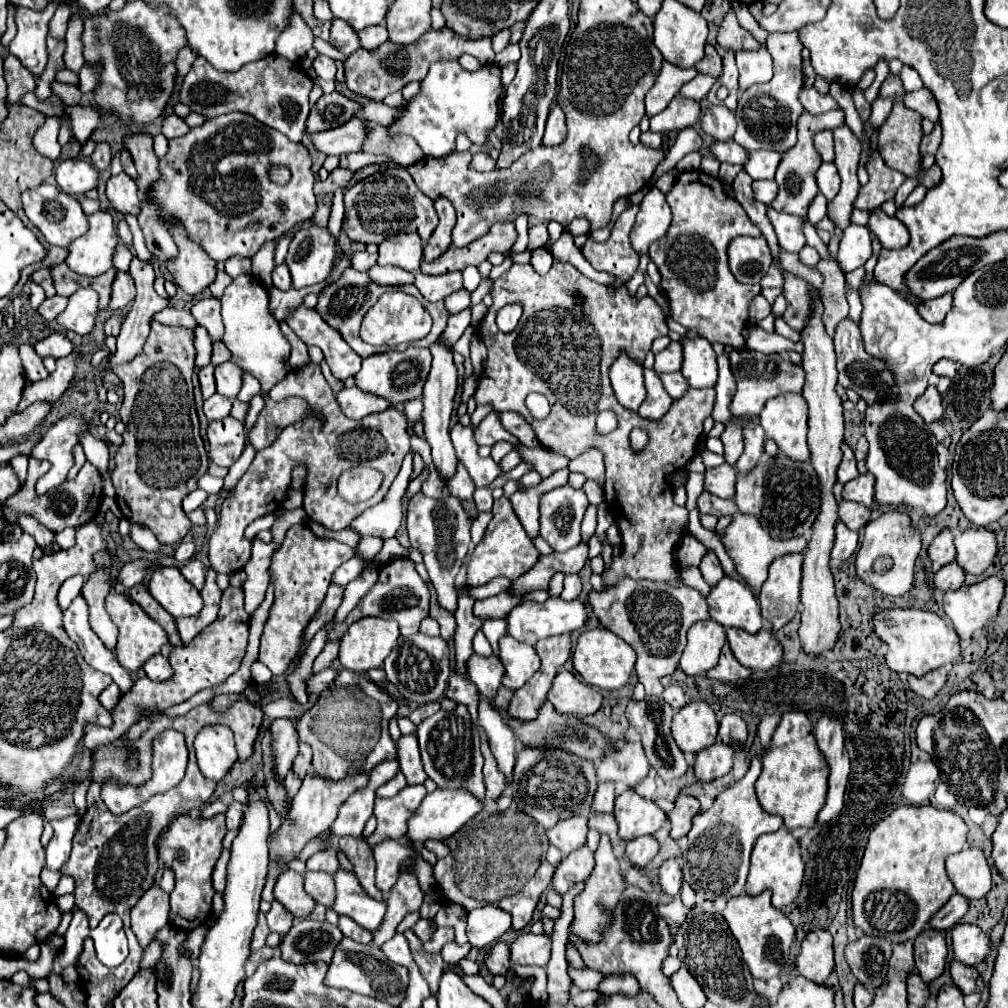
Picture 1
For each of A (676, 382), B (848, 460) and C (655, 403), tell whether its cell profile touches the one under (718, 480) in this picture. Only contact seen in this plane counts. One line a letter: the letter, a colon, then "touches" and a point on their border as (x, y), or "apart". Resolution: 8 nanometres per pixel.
A: apart
B: apart
C: apart

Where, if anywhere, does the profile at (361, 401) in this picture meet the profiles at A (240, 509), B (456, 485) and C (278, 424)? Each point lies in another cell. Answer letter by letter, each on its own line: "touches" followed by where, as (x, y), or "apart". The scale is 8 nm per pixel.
A: touches (361, 417)
B: apart
C: apart

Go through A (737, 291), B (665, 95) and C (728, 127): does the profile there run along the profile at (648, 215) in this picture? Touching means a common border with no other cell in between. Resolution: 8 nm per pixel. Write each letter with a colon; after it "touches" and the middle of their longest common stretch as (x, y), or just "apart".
A: touches (669, 225)
B: apart
C: apart

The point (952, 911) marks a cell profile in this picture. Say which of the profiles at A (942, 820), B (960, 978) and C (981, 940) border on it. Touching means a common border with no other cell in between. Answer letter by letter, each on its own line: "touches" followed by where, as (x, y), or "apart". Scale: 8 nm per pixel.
A: touches (939, 909)
B: apart
C: touches (954, 925)

